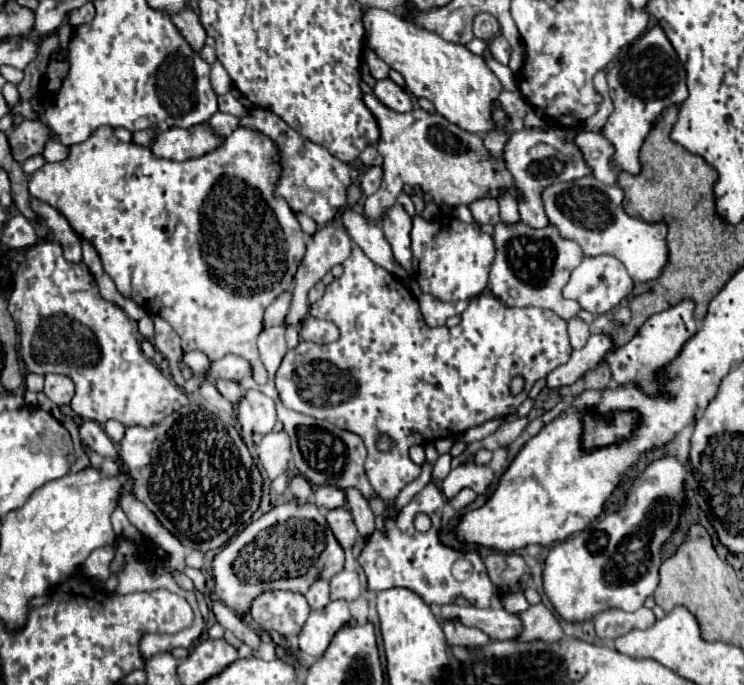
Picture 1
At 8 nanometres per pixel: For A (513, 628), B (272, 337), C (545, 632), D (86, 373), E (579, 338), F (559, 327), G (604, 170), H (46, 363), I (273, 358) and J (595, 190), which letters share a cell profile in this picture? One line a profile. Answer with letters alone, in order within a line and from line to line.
A
B I
C
D H
E
F
G
J

